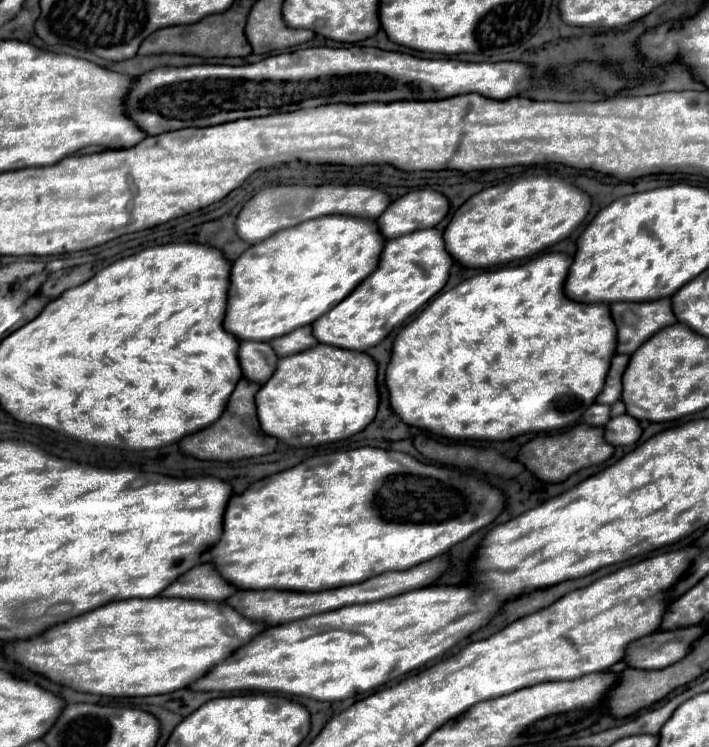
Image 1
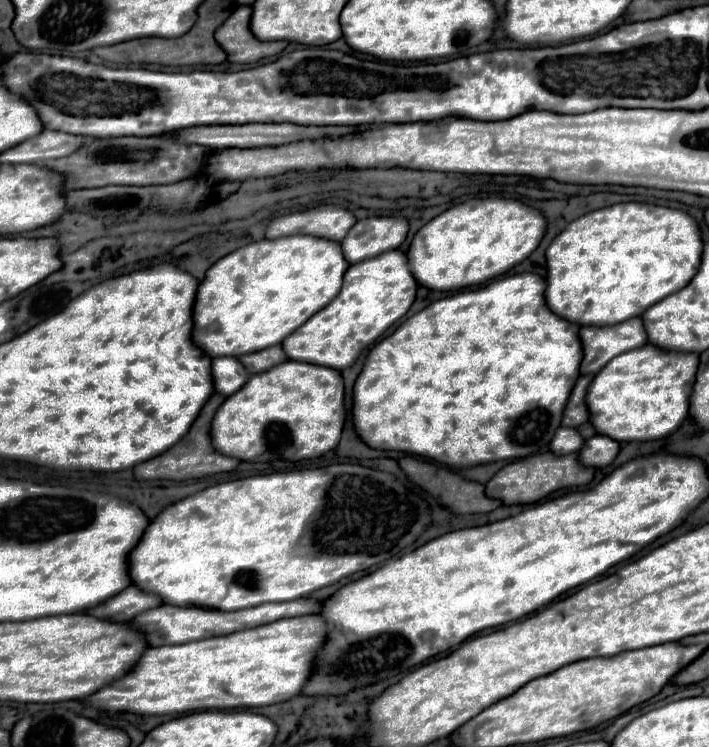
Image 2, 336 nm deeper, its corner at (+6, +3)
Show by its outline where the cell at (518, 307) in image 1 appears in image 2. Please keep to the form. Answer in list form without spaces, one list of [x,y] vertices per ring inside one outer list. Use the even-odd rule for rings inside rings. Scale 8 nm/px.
[[[532,272],[512,274],[500,280],[494,280],[478,290],[464,290],[456,292],[452,296],[446,296],[442,300],[436,300],[422,312],[410,316],[406,322],[402,322],[394,334],[384,338],[372,348],[372,356],[368,352],[364,368],[354,384],[354,426],[360,438],[378,450],[400,450],[416,456],[424,456],[430,460],[436,460],[440,464],[448,464],[454,468],[466,468],[476,466],[484,462],[494,460],[512,460],[512,458],[524,458],[530,454],[546,452],[550,446],[550,440],[554,432],[560,428],[562,422],[562,408],[566,408],[566,400],[570,398],[570,392],[576,384],[576,378],[580,376],[578,368],[582,362],[582,340],[578,336],[580,326],[568,320],[562,320],[554,312],[548,310],[544,302],[544,290],[546,280]]]

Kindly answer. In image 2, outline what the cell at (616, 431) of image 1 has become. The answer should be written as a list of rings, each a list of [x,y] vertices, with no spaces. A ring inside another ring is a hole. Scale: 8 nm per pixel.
[[[596,434],[586,440],[586,444],[580,450],[580,462],[584,466],[608,466],[616,454],[620,452],[620,444],[616,440],[610,440],[610,436]]]

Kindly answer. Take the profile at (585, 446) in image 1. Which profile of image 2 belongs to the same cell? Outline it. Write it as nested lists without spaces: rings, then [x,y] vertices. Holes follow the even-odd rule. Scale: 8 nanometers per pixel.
[[[542,452],[542,454],[526,456],[526,460],[514,460],[506,464],[486,484],[486,496],[498,498],[504,504],[532,504],[550,496],[556,490],[586,486],[592,478],[594,478],[594,468],[582,468],[582,464],[578,464],[576,452],[566,456],[556,456],[554,452]]]

